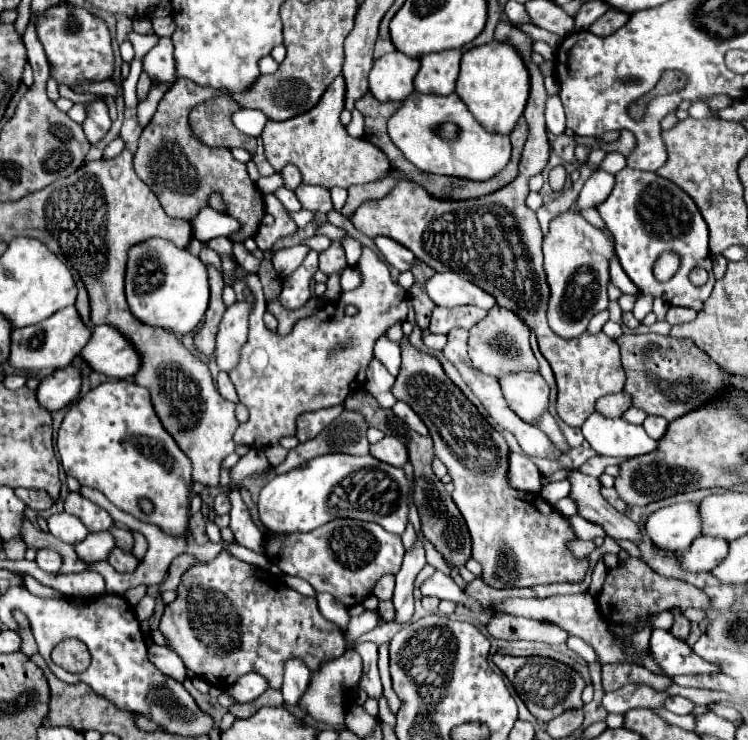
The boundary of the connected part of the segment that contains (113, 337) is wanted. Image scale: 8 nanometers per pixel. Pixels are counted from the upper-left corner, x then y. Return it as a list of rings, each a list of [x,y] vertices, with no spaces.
[[[93,327],[91,339],[81,349],[81,359],[97,373],[115,379],[131,379],[139,369],[139,355],[133,345],[113,327]]]

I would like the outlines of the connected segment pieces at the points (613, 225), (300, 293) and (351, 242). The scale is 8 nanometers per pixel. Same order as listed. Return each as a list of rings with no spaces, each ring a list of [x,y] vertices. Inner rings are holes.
[[[625,167],[615,175],[615,187],[607,201],[597,207],[597,211],[613,235],[615,253],[623,271],[639,287],[639,291],[651,293],[653,297],[661,297],[669,305],[693,307],[695,311],[701,311],[705,299],[711,295],[715,277],[711,269],[707,269],[709,281],[697,287],[689,281],[689,273],[709,259],[709,231],[697,205],[683,189],[655,173]],[[663,251],[677,253],[681,265],[667,283],[657,283],[653,277],[653,263]]]
[[[309,251],[305,261],[283,281],[283,307],[291,309],[291,303],[305,303],[311,297],[311,281],[317,271],[317,255],[317,251]]]
[[[347,237],[341,245],[343,245],[345,253],[347,253],[349,265],[351,265],[351,267],[357,267],[357,263],[359,263],[359,259],[361,259],[361,245],[359,245],[353,237]]]

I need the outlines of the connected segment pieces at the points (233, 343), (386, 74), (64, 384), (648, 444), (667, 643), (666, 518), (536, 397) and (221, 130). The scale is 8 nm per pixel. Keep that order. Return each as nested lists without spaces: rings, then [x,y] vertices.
[[[247,301],[233,303],[225,311],[225,315],[219,323],[215,361],[221,371],[231,371],[241,359],[241,349],[247,343],[249,311],[251,311],[251,303],[247,303]]]
[[[401,51],[387,53],[373,63],[373,69],[369,73],[369,91],[379,101],[403,101],[413,91],[413,77],[417,75],[417,71],[419,71],[419,59],[411,59]]]
[[[65,367],[45,377],[37,387],[37,401],[49,413],[67,407],[77,399],[81,389],[81,373],[75,367]]]
[[[593,413],[583,423],[583,435],[599,455],[621,459],[645,455],[657,447],[657,441],[651,439],[641,425],[627,423],[621,417],[609,419],[599,413]]]
[[[653,629],[649,653],[657,661],[661,671],[669,677],[719,671],[719,667],[703,661],[685,641],[679,641],[667,629]]]
[[[675,503],[657,509],[645,521],[645,533],[657,549],[683,553],[701,535],[701,521],[695,503]]]
[[[515,373],[499,381],[509,407],[523,421],[537,421],[549,409],[549,385],[539,373]]]
[[[219,95],[211,101],[199,103],[189,115],[189,125],[207,145],[221,145],[229,149],[243,147],[253,155],[257,149],[257,139],[243,135],[231,119],[239,109],[239,103],[231,95]]]

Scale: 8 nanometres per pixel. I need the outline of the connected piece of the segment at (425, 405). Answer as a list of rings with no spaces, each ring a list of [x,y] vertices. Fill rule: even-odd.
[[[405,339],[401,341],[401,355],[403,355],[403,363],[401,363],[401,371],[399,371],[399,375],[397,375],[397,381],[395,381],[395,387],[393,387],[393,393],[395,393],[395,397],[399,399],[399,401],[405,401],[421,419],[423,419],[423,423],[427,425],[427,429],[429,429],[429,435],[431,435],[431,439],[435,441],[435,457],[439,457],[445,465],[447,465],[447,469],[449,469],[449,475],[453,477],[453,485],[455,485],[455,491],[453,491],[453,501],[457,501],[457,507],[459,507],[459,511],[461,511],[461,515],[465,517],[465,521],[467,521],[467,527],[469,527],[469,533],[471,533],[471,539],[473,539],[473,559],[475,561],[479,561],[481,565],[483,565],[483,581],[487,583],[487,585],[491,585],[491,587],[499,587],[499,589],[507,589],[507,587],[533,587],[533,585],[541,585],[541,583],[555,583],[555,581],[581,581],[583,577],[585,577],[585,573],[587,573],[587,567],[589,567],[589,563],[587,563],[587,559],[575,559],[571,553],[569,553],[569,549],[567,549],[567,541],[571,541],[571,539],[575,539],[575,535],[573,535],[573,531],[571,531],[571,527],[567,525],[567,519],[555,509],[555,507],[551,507],[539,493],[525,493],[525,491],[517,491],[517,489],[513,489],[509,483],[507,483],[507,455],[509,455],[509,447],[507,447],[507,443],[505,443],[505,439],[481,417],[481,413],[477,411],[477,407],[447,379],[447,375],[443,373],[443,369],[441,369],[441,363],[435,359],[435,357],[431,357],[431,355],[425,355],[425,353],[421,353],[421,351],[417,351],[417,349],[413,349]]]

